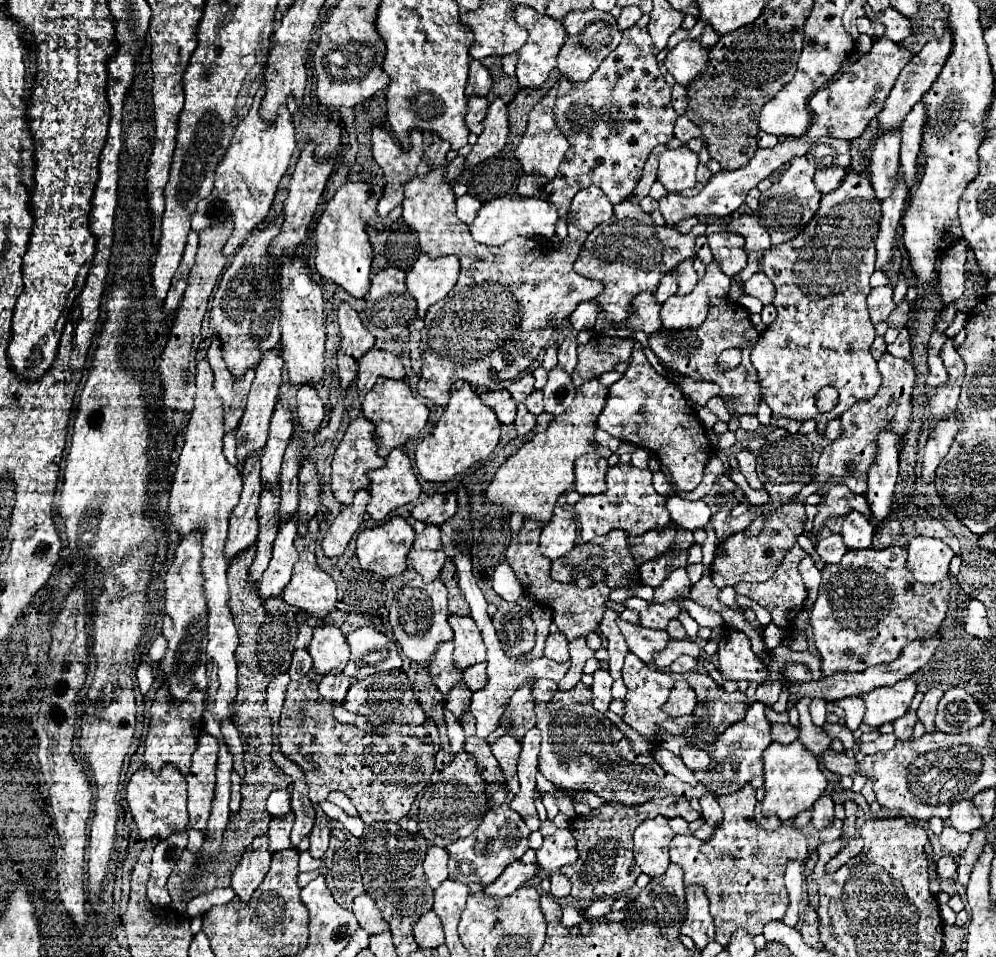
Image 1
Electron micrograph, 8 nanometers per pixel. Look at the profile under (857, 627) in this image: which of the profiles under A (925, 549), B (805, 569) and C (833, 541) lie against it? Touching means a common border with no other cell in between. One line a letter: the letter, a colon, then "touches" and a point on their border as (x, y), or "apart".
A: touches (913, 575)
B: touches (818, 589)
C: touches (839, 561)

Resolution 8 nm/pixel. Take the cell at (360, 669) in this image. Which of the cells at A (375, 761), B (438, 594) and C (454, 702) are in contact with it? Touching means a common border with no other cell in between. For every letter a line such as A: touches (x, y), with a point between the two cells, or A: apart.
A: apart
B: touches (397, 644)
C: apart

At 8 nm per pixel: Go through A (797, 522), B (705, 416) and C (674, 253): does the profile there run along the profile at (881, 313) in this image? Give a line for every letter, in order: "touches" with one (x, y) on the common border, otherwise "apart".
A: apart
B: apart
C: apart

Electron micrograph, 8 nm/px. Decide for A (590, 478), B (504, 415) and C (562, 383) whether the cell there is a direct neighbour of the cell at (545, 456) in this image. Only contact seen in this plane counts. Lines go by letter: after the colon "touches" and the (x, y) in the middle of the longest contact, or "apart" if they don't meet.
A: touches (575, 463)
B: apart
C: touches (568, 406)

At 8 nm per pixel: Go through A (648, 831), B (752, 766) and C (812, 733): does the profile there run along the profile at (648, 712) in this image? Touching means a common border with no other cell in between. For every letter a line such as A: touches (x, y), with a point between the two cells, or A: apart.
A: apart
B: touches (704, 740)
C: apart

